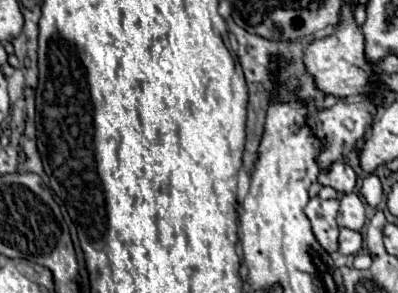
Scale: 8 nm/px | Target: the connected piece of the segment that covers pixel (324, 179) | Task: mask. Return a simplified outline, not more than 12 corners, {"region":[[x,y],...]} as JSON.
{"region":[[334,163],[318,175],[318,183],[340,193],[356,187],[348,163]]}

